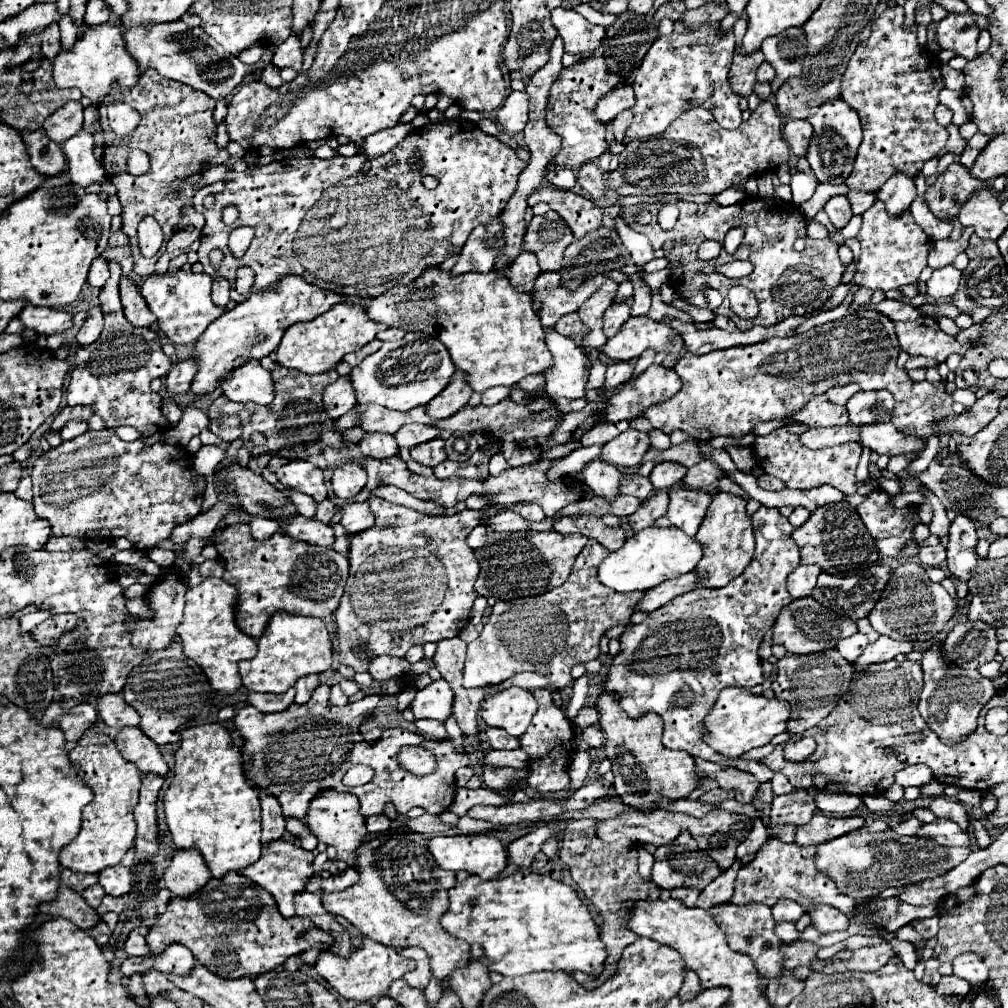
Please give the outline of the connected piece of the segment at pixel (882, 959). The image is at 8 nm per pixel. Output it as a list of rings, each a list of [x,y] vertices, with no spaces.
[[[883,942],[879,946],[865,946],[853,952],[849,960],[819,960],[815,958],[811,964],[813,972],[825,972],[825,974],[843,974],[843,972],[873,972],[879,970],[889,962],[889,958],[895,956],[889,942]]]

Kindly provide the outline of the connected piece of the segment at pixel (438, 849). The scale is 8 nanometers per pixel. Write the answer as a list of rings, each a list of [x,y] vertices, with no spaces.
[[[473,834],[473,836],[437,836],[429,840],[429,850],[435,862],[443,870],[465,870],[469,874],[481,876],[483,880],[497,878],[507,866],[507,848],[491,834]]]

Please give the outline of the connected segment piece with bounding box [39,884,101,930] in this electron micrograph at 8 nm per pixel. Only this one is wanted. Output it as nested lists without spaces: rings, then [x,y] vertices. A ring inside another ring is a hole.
[[[59,886],[59,894],[57,900],[41,904],[39,910],[43,914],[51,914],[51,916],[61,916],[71,920],[73,924],[77,924],[83,930],[91,930],[93,926],[97,926],[101,922],[101,916],[97,914],[97,910],[93,910],[79,892],[67,888],[67,886]]]

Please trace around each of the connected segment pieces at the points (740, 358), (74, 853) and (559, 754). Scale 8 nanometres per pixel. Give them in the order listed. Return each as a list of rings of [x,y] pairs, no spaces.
[[[857,310],[841,320],[787,338],[713,350],[703,356],[687,352],[675,364],[675,372],[683,380],[681,390],[663,404],[651,406],[645,418],[649,418],[653,428],[667,434],[683,430],[697,440],[711,440],[715,436],[741,438],[759,422],[791,416],[813,396],[833,388],[833,384],[851,382],[859,384],[863,390],[889,390],[895,396],[893,426],[925,442],[931,434],[939,432],[951,434],[957,430],[961,434],[975,434],[999,412],[1001,396],[989,392],[973,404],[971,412],[953,418],[953,398],[945,392],[945,384],[941,382],[935,390],[929,382],[913,382],[907,370],[897,368],[895,350],[901,350],[895,324],[875,310]]]
[[[113,742],[99,746],[75,746],[69,752],[69,760],[73,762],[79,776],[93,788],[93,802],[83,808],[83,826],[79,836],[61,850],[61,866],[73,872],[99,874],[103,868],[117,866],[125,852],[133,848],[133,840],[137,836],[137,826],[133,820],[133,810],[139,800],[141,788],[141,772],[129,760],[123,760],[121,752]]]
[[[547,688],[533,690],[533,696],[539,704],[537,714],[533,716],[533,722],[529,724],[527,732],[521,736],[521,748],[529,754],[529,786],[539,792],[559,792],[569,786],[569,756],[575,752],[573,742],[573,726],[563,716],[561,708],[553,704],[551,692]]]

